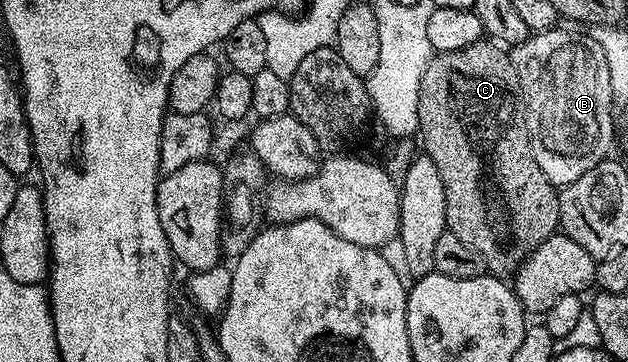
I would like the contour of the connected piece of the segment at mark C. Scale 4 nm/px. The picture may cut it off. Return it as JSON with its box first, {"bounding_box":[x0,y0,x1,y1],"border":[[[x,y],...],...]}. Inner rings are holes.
{"bounding_box":[418,40,560,276],"border":[[[481,40],[470,44],[466,48],[458,48],[454,52],[436,52],[433,53],[430,64],[422,76],[422,88],[418,98],[418,116],[420,117],[419,137],[424,137],[423,151],[438,164],[438,176],[442,176],[442,188],[446,192],[446,220],[447,229],[458,240],[466,240],[478,256],[482,256],[487,273],[493,276],[512,276],[520,267],[520,263],[527,258],[538,244],[542,244],[547,238],[557,233],[560,225],[560,195],[557,187],[553,186],[550,180],[538,168],[538,164],[532,155],[532,140],[528,129],[528,119],[524,109],[524,95],[520,93],[520,75],[518,67],[512,61],[509,51],[503,45],[497,44],[492,40]]]}

